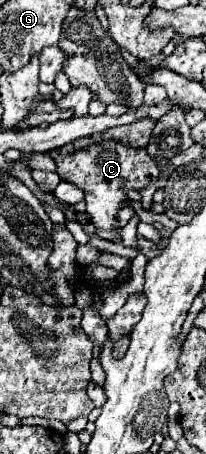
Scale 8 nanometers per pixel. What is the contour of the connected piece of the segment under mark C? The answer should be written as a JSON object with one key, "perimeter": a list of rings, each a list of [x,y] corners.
{"perimeter":[[[116,140],[98,142],[72,154],[60,154],[60,150],[52,150],[50,156],[56,162],[58,176],[84,190],[88,204],[86,212],[98,230],[118,230],[116,214],[122,208],[122,202],[128,198],[128,190],[140,190],[158,180],[158,166],[144,148],[130,148]]]}

